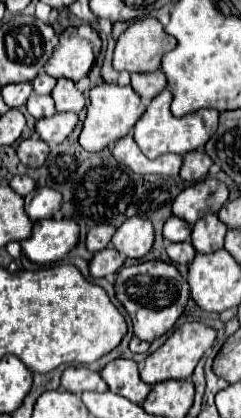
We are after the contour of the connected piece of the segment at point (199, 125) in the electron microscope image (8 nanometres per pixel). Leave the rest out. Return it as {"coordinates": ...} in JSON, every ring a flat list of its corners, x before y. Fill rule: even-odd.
{"coordinates":[[165,88,161,94,157,94,151,104,147,106,145,114,137,120,135,124,135,142,139,144,141,152,147,158,157,158,161,154,167,152,175,152,175,154,187,154,191,150,197,150,199,146,205,146,205,142,215,134,217,124,219,124,219,112,209,108,209,110,197,110,191,112,183,118,175,118,169,112,169,104,171,104,171,92]]}

